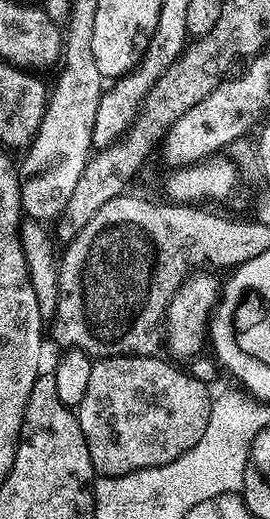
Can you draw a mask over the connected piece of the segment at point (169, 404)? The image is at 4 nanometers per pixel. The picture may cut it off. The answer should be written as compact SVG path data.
M110 356L93 361L89 385L76 412L83 437L87 439L92 469L99 477L120 477L138 469L168 465L190 450L206 431L213 398L209 385L160 359L158 356Z

